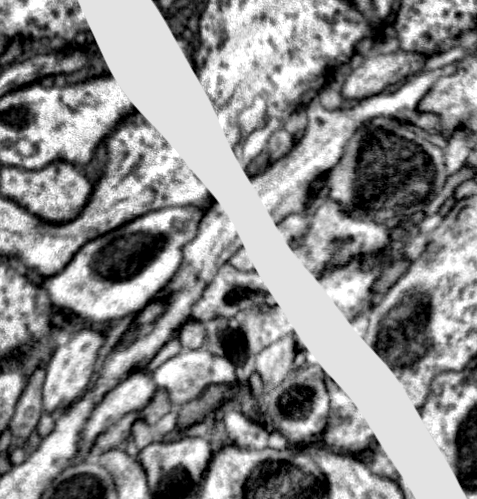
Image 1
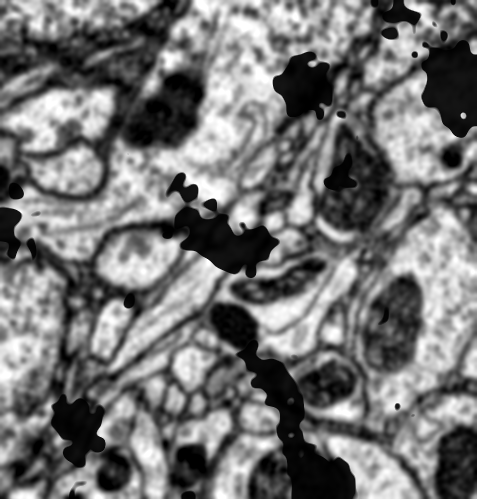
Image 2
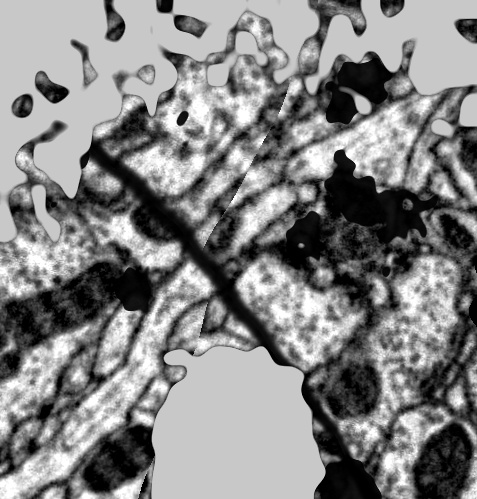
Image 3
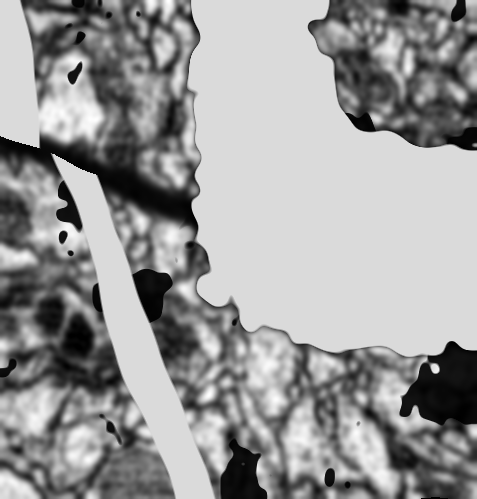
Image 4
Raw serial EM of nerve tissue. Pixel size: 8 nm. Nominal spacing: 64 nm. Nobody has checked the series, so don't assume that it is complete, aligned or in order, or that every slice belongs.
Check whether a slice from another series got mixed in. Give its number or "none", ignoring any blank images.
4

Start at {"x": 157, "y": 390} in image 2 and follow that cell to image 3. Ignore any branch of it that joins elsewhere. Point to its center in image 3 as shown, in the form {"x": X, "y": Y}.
{"x": 156, "y": 395}

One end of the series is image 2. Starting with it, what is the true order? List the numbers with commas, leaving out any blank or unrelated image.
2, 1, 3

